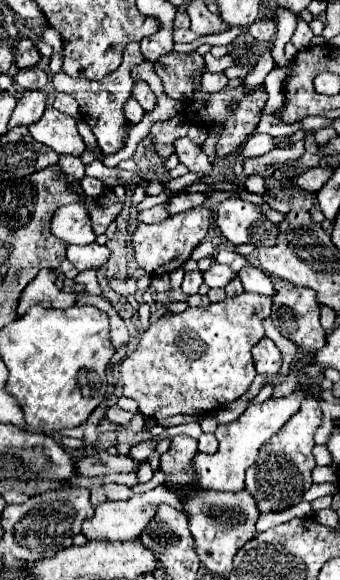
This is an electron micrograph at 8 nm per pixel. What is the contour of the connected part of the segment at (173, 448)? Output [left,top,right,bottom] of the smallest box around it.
[160,436,196,488]

